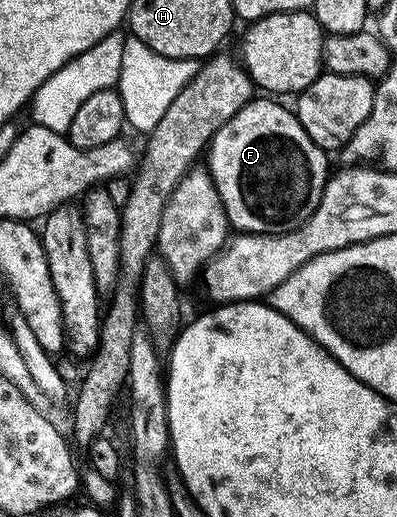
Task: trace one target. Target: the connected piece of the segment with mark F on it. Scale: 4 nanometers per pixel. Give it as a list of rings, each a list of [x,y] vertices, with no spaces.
[[[267,99],[271,101],[255,101],[243,106],[235,113],[233,119],[229,119],[216,131],[215,136],[209,142],[209,152],[211,151],[211,165],[209,164],[209,172],[211,178],[215,180],[215,186],[219,192],[221,203],[227,212],[228,222],[232,226],[235,225],[236,230],[242,231],[244,234],[281,234],[293,232],[306,223],[306,221],[318,209],[318,204],[321,203],[323,192],[329,180],[329,172],[327,173],[327,157],[328,154],[321,147],[317,147],[317,143],[313,143],[313,139],[309,139],[309,135],[305,131],[305,127],[301,127],[299,118],[295,116],[290,108],[287,109],[283,105],[278,105],[278,100]]]

